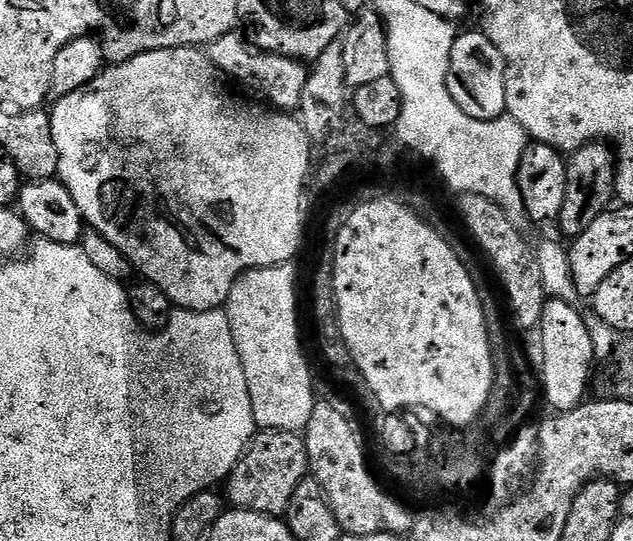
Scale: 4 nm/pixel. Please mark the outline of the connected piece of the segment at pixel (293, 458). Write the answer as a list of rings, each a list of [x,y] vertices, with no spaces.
[[[273,428],[260,430],[253,436],[251,444],[227,478],[226,500],[233,509],[261,512],[280,518],[287,513],[290,498],[294,498],[294,490],[298,490],[298,482],[302,482],[307,475],[308,454],[301,433],[283,432]]]

